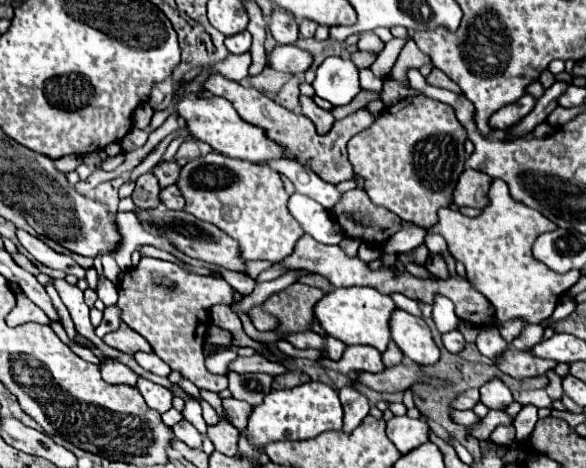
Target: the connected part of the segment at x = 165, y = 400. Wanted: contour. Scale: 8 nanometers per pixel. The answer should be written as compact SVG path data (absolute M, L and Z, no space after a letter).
M139 377L137 387L139 387L139 393L143 395L145 403L151 409L155 409L159 413L165 413L165 411L169 411L173 407L173 393L169 389L161 387L161 385L155 385L155 383L151 383L151 381L143 379L143 377Z

